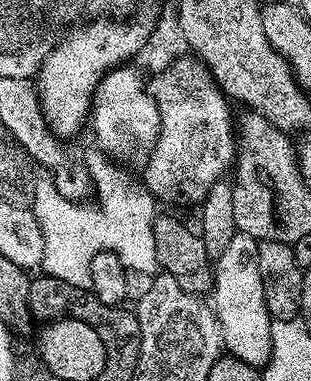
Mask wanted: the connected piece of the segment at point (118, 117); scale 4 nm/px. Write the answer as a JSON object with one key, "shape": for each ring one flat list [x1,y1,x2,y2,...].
{"shape":[[120,65,106,73,92,100,91,126,93,125,95,139,100,146,98,148,111,157,125,155,141,145,147,147,154,144,160,131,160,111,151,97,146,78,143,79,142,75,131,66,133,65]]}

